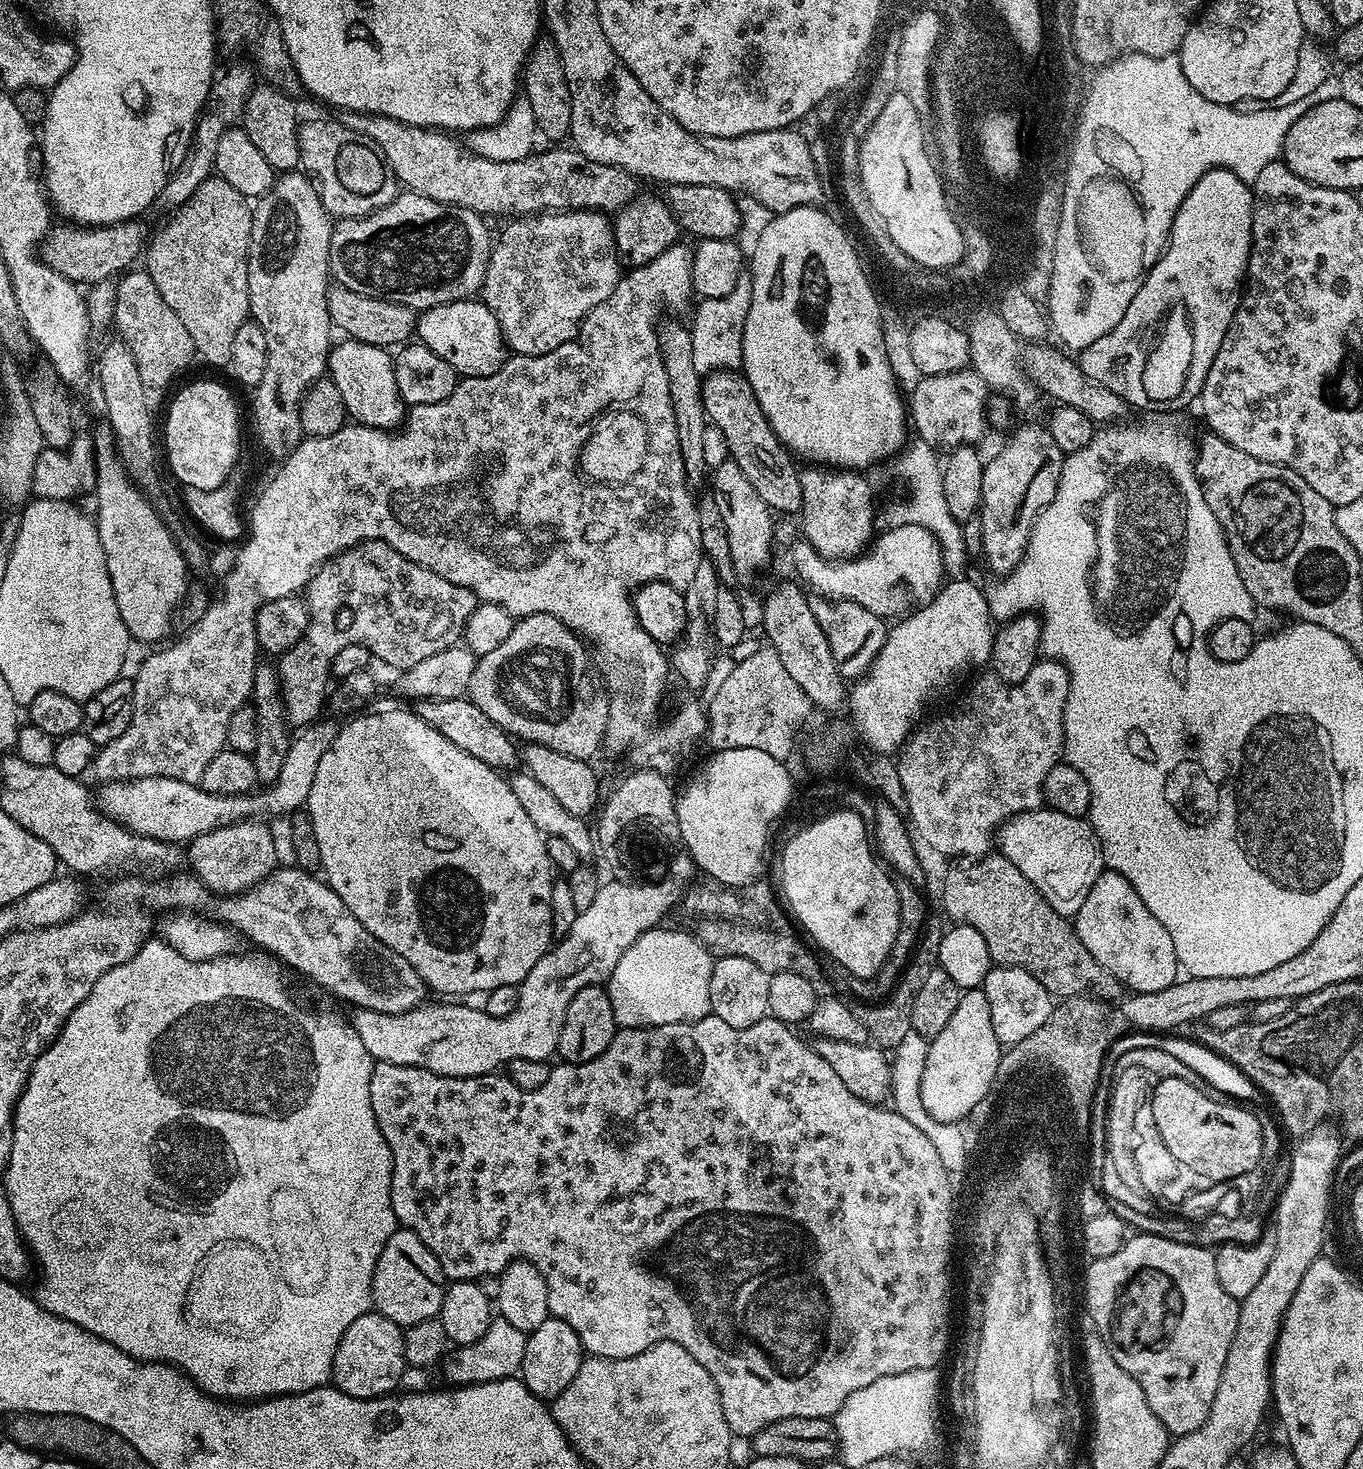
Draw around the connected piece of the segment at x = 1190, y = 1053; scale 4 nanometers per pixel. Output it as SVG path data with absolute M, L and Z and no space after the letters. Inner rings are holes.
M1132 1030L1129 1031L1129 1033L1129 1036L1127 1036L1127 1034L1121 1034L1110 1046L1107 1054L1109 1061L1114 1062L1122 1054L1126 1054L1130 1050L1157 1048L1158 1050L1163 1050L1165 1054L1171 1054L1173 1058L1178 1058L1178 1062L1182 1062L1182 1066L1189 1067L1193 1077L1195 1077L1197 1081L1205 1080L1205 1082L1200 1082L1207 1085L1213 1093L1221 1092L1221 1094L1216 1093L1221 1097L1231 1098L1233 1101L1243 1102L1248 1106L1256 1106L1252 1104L1256 1104L1259 1100L1262 1100L1262 1093L1260 1089L1257 1088L1256 1083L1250 1078L1246 1078L1246 1074L1242 1074L1242 1070L1238 1070L1238 1066L1234 1066L1225 1056L1219 1056L1214 1050L1210 1050L1197 1039L1189 1038L1189 1040L1187 1040L1186 1037L1180 1036L1184 1034L1153 1034L1139 1030Z

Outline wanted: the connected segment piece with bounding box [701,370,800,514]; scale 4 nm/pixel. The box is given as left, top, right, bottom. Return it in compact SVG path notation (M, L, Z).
M736 370L712 371L703 377L701 398L707 419L722 430L730 459L746 474L750 486L758 490L762 502L773 513L800 511L800 473L793 453L770 431L768 419L754 398L750 382Z

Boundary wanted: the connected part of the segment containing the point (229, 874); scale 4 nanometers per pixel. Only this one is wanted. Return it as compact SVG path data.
M239 820L230 826L218 826L201 836L195 836L187 845L186 860L192 863L191 875L207 886L209 892L217 897L236 896L261 884L265 878L275 872L276 840L267 828L267 823L255 820Z

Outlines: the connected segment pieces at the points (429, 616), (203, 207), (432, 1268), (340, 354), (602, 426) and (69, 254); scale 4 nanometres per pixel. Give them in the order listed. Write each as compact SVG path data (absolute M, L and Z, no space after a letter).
M367 540L345 552L339 552L333 560L327 560L312 576L306 589L308 605L308 629L304 637L290 650L286 650L278 660L280 690L291 692L324 692L330 688L332 663L346 646L357 644L366 646L373 657L395 670L418 666L418 662L431 658L442 650L453 647L456 640L465 635L470 614L474 614L477 598L468 588L459 588L454 582L410 562L394 546L386 546L381 540Z
M215 174L194 190L194 194L180 208L171 213L172 221L146 244L146 271L154 278L158 294L166 298L166 306L182 318L192 339L195 355L208 364L223 369L230 362L230 349L238 326L250 318L250 290L248 289L248 255L253 205L249 197L238 194L230 182Z
M397 1227L396 1232L390 1234L390 1238L382 1246L382 1254L378 1254L378 1266L374 1266L372 1303L375 1311L407 1330L414 1327L416 1323L439 1317L445 1287L446 1277L442 1266L438 1258L434 1258L434 1254L428 1249L426 1242L422 1242L422 1238L418 1238L418 1234L414 1234L409 1228Z
M351 338L341 339L341 344L337 343L328 353L327 375L342 394L347 415L357 424L365 424L371 428L383 428L392 430L405 419L406 405L398 394L398 382L394 382L394 356L389 349L379 348L366 342L358 342Z
M628 409L603 413L589 431L580 452L579 467L585 477L597 483L615 486L629 483L636 476L648 452L648 431L639 415Z
M139 221L85 226L70 222L53 225L40 244L40 260L77 284L93 284L109 280L129 269L136 256L143 251L146 235Z

